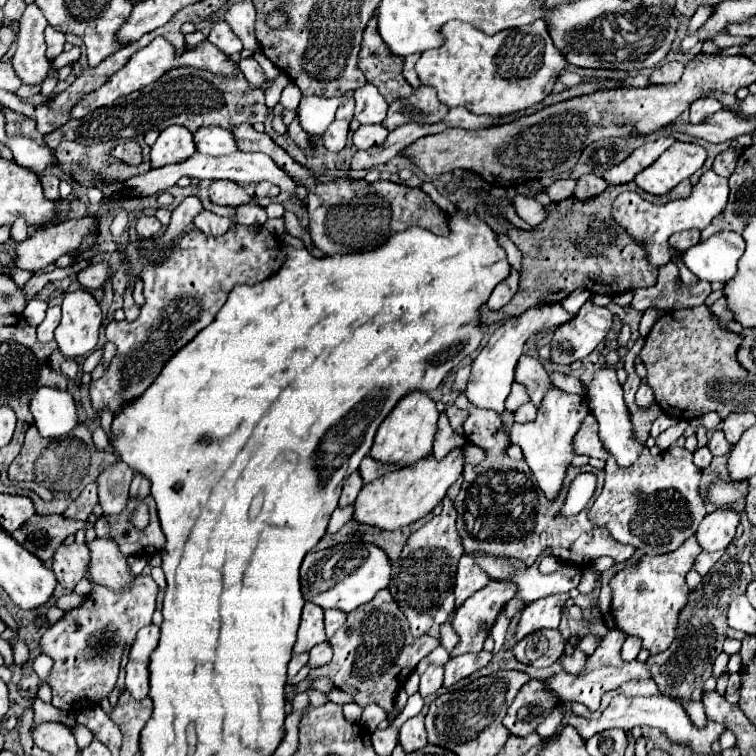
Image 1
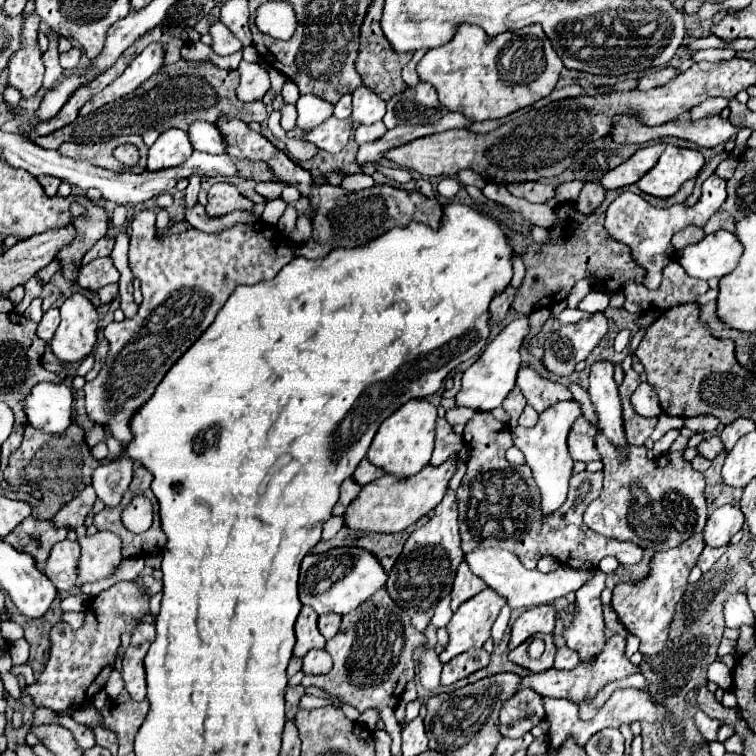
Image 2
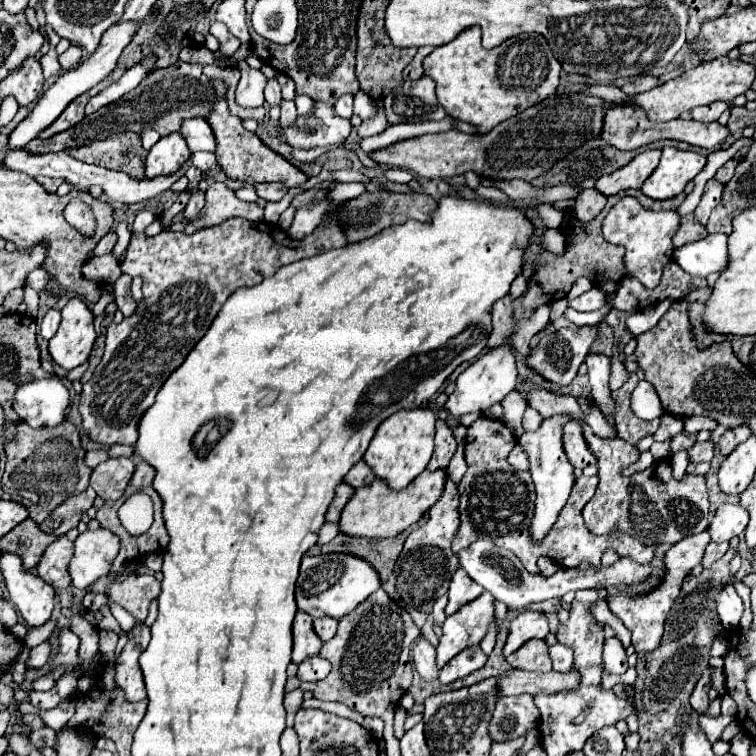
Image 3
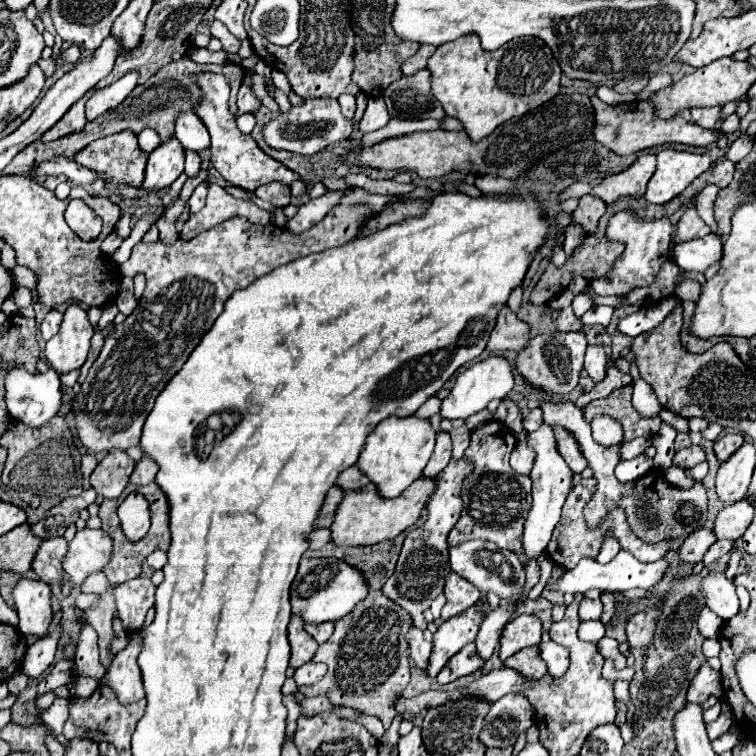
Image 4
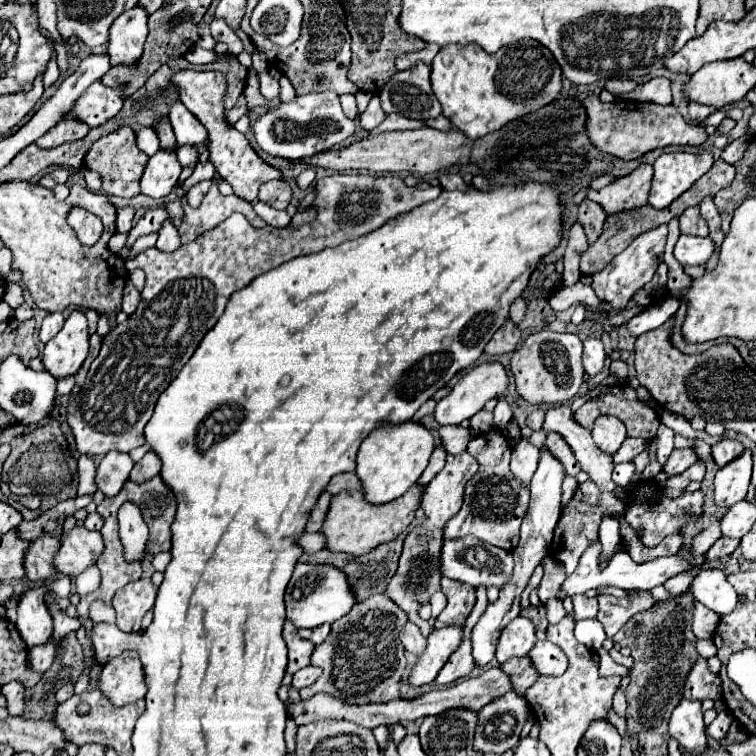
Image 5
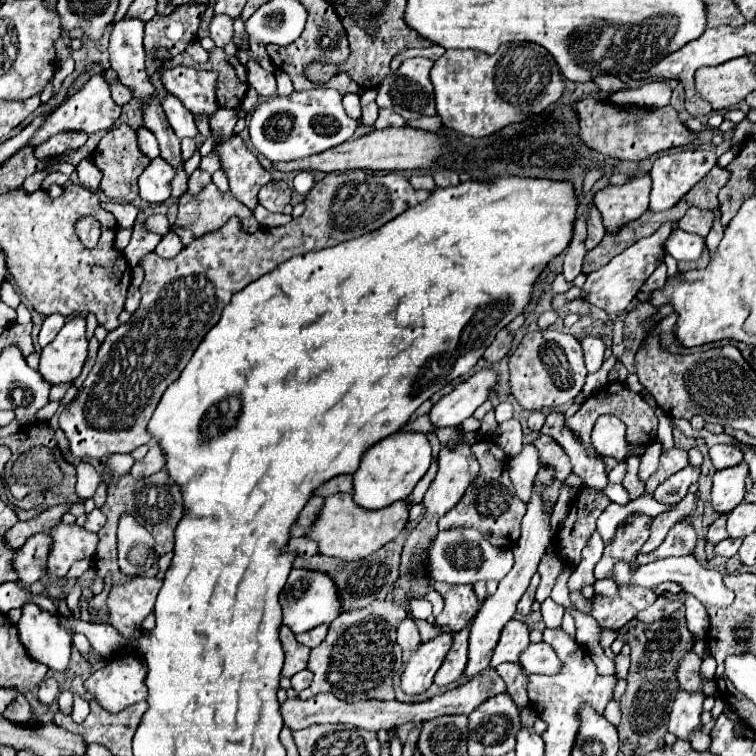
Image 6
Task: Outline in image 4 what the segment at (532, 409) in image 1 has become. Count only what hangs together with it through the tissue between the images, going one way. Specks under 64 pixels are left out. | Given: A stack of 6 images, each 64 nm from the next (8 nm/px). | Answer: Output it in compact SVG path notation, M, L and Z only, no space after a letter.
M536 408L536 410L532 410L532 412L526 416L524 428L526 428L526 432L534 432L534 430L540 428L540 426L542 426L542 410Z

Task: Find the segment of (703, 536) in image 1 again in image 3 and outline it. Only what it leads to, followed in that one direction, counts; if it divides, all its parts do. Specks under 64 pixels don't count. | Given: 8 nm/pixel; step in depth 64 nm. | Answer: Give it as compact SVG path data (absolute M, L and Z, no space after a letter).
M722 504L708 528L714 542L728 542L734 536L740 536L748 524L748 510L740 504Z

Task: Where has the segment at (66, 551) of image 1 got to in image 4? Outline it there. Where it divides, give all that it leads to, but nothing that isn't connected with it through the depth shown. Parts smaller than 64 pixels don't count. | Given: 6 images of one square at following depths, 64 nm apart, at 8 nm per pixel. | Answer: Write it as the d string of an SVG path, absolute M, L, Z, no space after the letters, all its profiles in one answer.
M48 538L42 540L38 546L34 560L32 560L32 572L36 574L38 580L54 586L62 582L62 570L60 570L60 560L64 558L64 552L68 550L68 542L64 538Z

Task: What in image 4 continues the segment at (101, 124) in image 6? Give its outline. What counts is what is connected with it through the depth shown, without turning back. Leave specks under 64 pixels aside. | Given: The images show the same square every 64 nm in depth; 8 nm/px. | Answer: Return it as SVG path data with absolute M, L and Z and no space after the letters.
M129 72L113 84L98 89L88 98L86 102L86 120L96 120L98 116L102 116L104 112L108 112L108 108L102 106L120 106L122 101L136 87L138 81L137 72Z

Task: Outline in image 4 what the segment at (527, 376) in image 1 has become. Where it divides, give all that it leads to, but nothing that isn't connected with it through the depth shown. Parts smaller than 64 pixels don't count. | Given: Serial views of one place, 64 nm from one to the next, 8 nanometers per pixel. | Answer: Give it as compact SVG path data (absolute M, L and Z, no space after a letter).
M546 402L546 404L542 404L542 412L544 412L544 422L548 426L566 428L576 438L580 452L588 462L588 468L592 468L592 472L594 472L594 478L598 482L596 494L594 494L592 502L588 504L588 508L584 508L586 522L592 528L598 526L602 522L604 514L608 512L608 508L614 508L614 506L622 506L626 510L632 532L648 544L656 544L662 540L674 540L674 538L692 534L702 528L702 524L706 520L708 498L706 498L706 490L700 482L696 482L690 490L684 490L678 486L670 486L664 480L664 476L660 474L660 470L656 470L656 478L654 478L654 470L650 470L646 476L642 476L634 482L622 484L614 476L614 468L620 462L620 446L604 448L604 446L596 444L592 438L592 432L590 432L590 424L584 424L584 416L580 416L580 412L582 412L580 408L576 408L572 402L562 402L562 404Z

